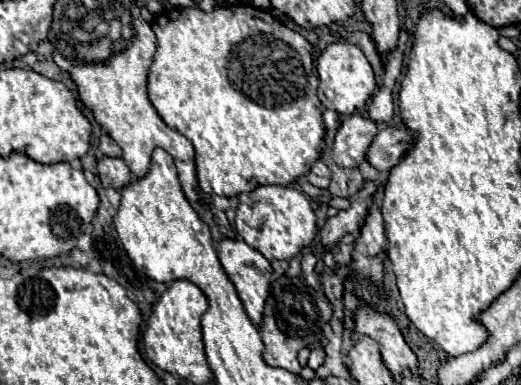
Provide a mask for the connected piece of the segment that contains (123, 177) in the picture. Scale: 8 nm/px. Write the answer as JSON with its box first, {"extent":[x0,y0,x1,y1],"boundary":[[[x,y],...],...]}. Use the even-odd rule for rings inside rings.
{"extent":[98,157,132,191],"boundary":[[[102,157],[98,161],[98,177],[102,179],[104,187],[114,187],[116,191],[120,191],[122,187],[126,187],[132,181],[130,169],[122,159],[110,159],[110,157]]]}

